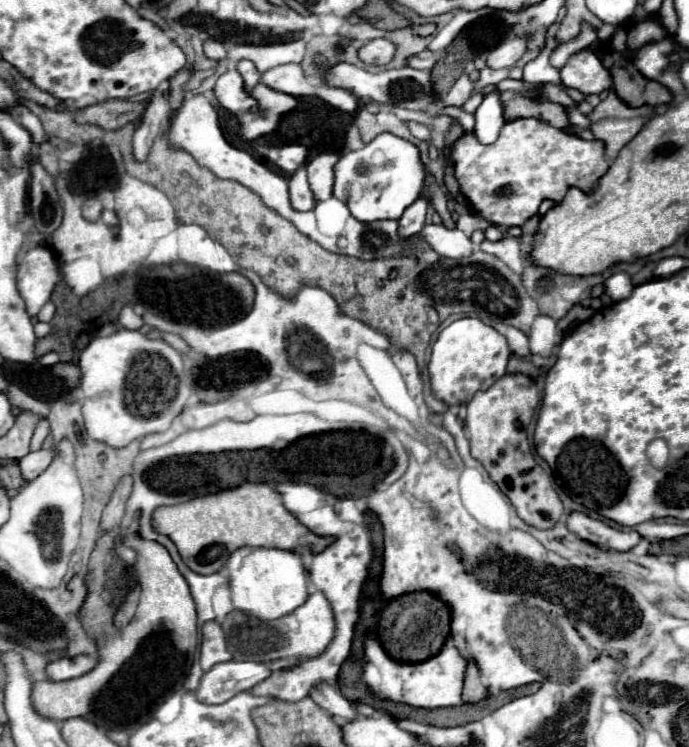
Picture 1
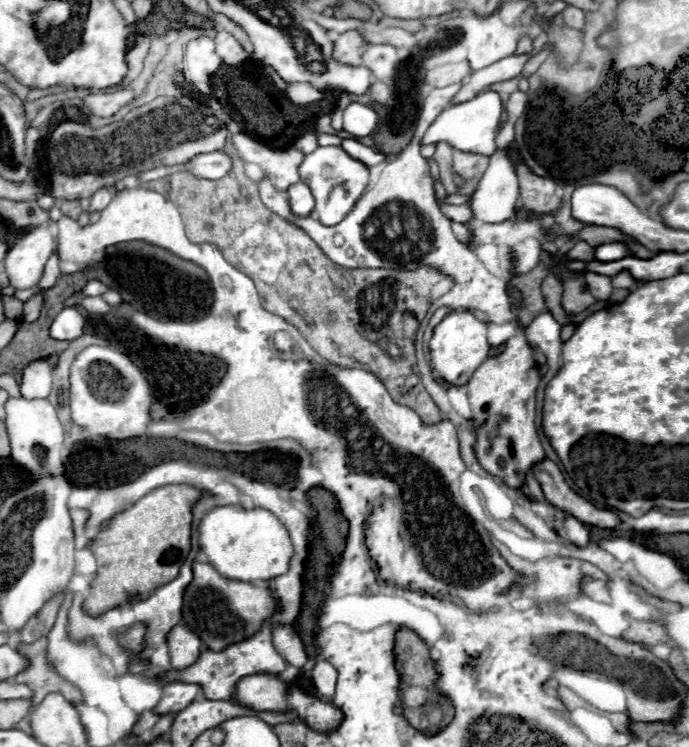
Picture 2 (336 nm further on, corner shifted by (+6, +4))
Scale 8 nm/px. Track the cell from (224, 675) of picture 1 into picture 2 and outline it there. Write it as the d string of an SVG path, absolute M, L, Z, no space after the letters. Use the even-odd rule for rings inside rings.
M172 681L172 683L166 683L162 691L164 691L162 699L154 711L160 715L168 715L168 713L178 713L184 707L188 707L188 703L192 703L202 693L202 687L196 683Z

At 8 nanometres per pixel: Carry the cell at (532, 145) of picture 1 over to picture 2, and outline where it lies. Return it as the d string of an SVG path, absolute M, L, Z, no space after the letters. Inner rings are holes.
M522 159L516 163L520 181L520 211L540 211L540 215L554 215L560 209L560 197L556 195L556 183L552 179L538 177Z

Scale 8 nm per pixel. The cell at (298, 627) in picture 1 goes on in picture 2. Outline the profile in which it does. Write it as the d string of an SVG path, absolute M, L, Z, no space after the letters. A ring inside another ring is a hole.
M194 561L192 569L194 569L194 579L186 587L182 615L186 625L212 651L224 651L224 647L230 647L232 643L250 639L252 635L256 635L256 631L260 631L262 623L270 619L278 609L276 597L272 595L268 585L260 587L252 583L224 579L212 565L200 561Z

